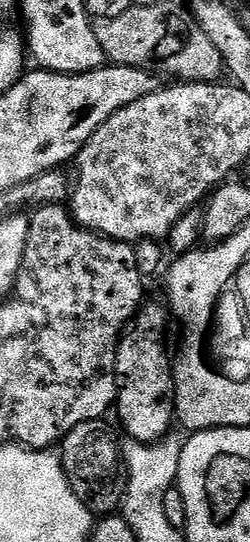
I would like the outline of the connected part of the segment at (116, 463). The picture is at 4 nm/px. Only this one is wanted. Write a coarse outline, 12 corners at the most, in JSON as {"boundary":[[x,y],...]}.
{"boundary":[[105,418],[60,444],[62,465],[91,513],[110,517],[126,495],[122,443]]}

